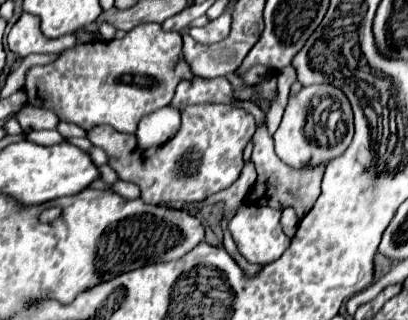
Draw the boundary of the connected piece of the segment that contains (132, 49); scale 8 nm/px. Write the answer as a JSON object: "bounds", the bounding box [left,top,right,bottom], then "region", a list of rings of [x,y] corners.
{"bounds":[23,23,193,133],"region":[[[141,23],[121,39],[81,43],[61,51],[53,63],[31,67],[25,75],[23,93],[27,95],[29,105],[47,107],[61,121],[75,123],[85,131],[91,131],[97,125],[111,125],[121,133],[135,133],[141,117],[169,105],[175,93],[175,85],[181,79],[193,77],[189,65],[183,63],[181,45],[183,41],[179,33],[167,33],[159,23]]]}

